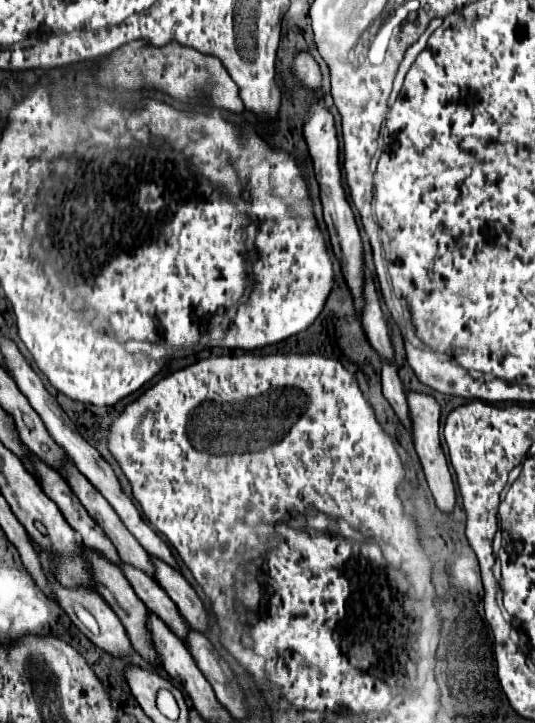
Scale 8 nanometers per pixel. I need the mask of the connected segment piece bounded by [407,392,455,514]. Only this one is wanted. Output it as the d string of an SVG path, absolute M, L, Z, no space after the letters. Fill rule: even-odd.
M407 392L407 402L411 408L411 420L413 420L413 440L415 440L415 448L419 454L419 460L423 464L429 488L433 492L435 498L435 506L443 512L443 514L451 514L455 508L455 486L453 486L453 478L449 474L449 466L445 460L445 454L441 450L441 442L439 442L439 404L425 394L415 394L415 392Z

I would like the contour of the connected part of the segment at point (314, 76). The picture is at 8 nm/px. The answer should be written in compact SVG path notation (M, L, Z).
M307 52L297 54L293 68L295 68L295 76L301 80L301 84L305 88L309 88L309 90L321 88L321 70L311 54L307 54Z

